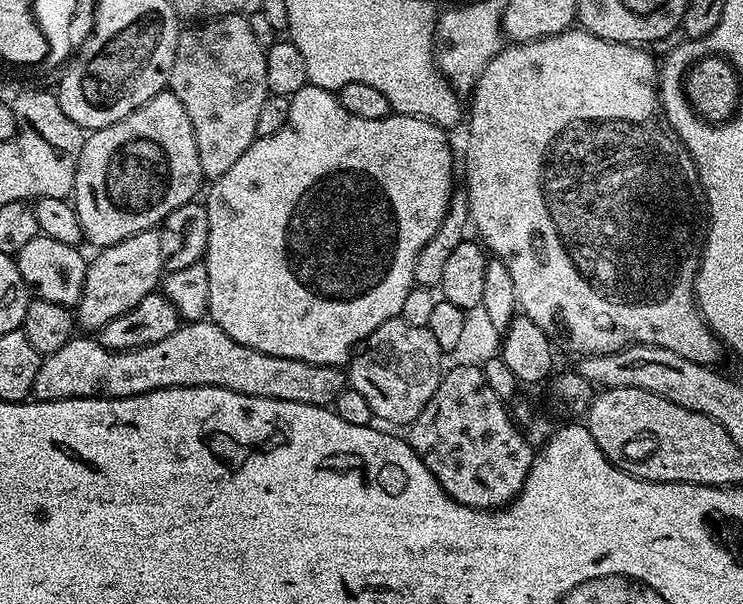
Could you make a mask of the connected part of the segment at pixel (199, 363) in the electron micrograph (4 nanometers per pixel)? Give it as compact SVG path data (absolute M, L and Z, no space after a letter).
M208 318L181 323L170 338L125 352L104 348L99 339L82 335L66 342L62 350L54 350L54 354L41 359L38 378L34 378L32 387L35 399L106 396L113 400L146 394L159 388L218 386L247 396L332 406L346 386L346 376L340 368L262 354L250 346L242 346Z

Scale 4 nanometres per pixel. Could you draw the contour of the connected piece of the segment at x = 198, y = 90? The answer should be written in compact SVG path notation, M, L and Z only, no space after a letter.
M247 15L221 16L199 26L188 26L181 31L174 54L174 66L170 70L168 88L182 102L194 130L194 142L198 146L198 162L202 166L202 177L209 181L218 179L258 139L258 114L270 95L266 82L266 48L256 37Z

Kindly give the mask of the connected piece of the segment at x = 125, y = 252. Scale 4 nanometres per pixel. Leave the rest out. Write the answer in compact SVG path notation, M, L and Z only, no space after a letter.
M148 229L131 235L120 243L101 249L96 258L87 263L87 274L83 284L83 294L76 305L76 320L94 332L106 322L113 321L120 314L132 310L142 302L142 298L155 291L161 283L166 266L166 252L157 229Z

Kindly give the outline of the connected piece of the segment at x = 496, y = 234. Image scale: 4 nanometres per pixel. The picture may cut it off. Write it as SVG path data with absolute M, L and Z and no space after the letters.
M583 30L559 32L541 40L512 42L507 46L501 47L497 55L482 70L480 76L477 78L475 88L470 93L470 99L472 99L472 117L469 120L467 117L466 120L466 128L468 124L468 153L464 156L465 185L463 184L463 187L468 194L468 209L472 215L471 223L474 225L475 231L476 228L480 231L481 237L479 236L479 239L483 241L487 251L493 257L498 258L508 267L510 270L510 278L514 278L514 290L516 291L516 302L519 311L523 315L528 316L530 322L542 326L542 330L549 338L555 338L557 341L560 339L570 351L580 352L579 355L581 357L610 354L623 348L629 348L632 344L649 344L650 346L658 346L666 350L674 350L674 354L682 354L682 358L690 358L690 362L698 362L699 364L712 366L717 363L715 360L719 358L720 352L722 353L722 345L719 338L708 329L708 323L704 321L703 314L696 307L696 273L700 270L700 258L698 255L698 240L692 237L692 224L688 221L695 214L696 207L701 207L702 204L700 179L696 173L694 158L686 150L686 146L680 141L680 137L676 135L676 131L668 125L668 121L664 118L660 102L660 89L658 87L658 60L655 60L648 52L651 51L645 50L643 47L635 44L616 44L613 40L603 40Z

